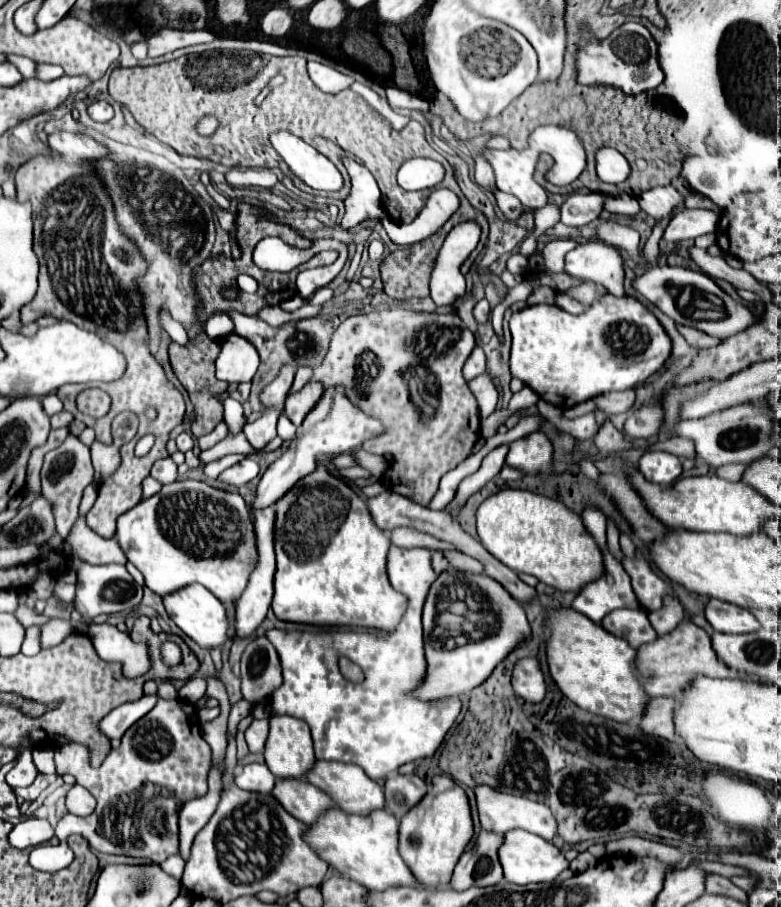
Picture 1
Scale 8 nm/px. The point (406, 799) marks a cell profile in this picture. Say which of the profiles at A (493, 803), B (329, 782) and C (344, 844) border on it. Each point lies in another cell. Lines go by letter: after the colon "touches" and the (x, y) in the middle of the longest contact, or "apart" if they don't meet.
A: apart
B: touches (384, 797)
C: touches (391, 814)

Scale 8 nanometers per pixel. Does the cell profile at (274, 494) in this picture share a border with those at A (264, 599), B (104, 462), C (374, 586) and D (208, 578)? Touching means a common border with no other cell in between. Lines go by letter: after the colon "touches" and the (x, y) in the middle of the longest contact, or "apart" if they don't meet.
A: touches (261, 509)
B: apart
C: touches (300, 479)
D: touches (249, 515)

